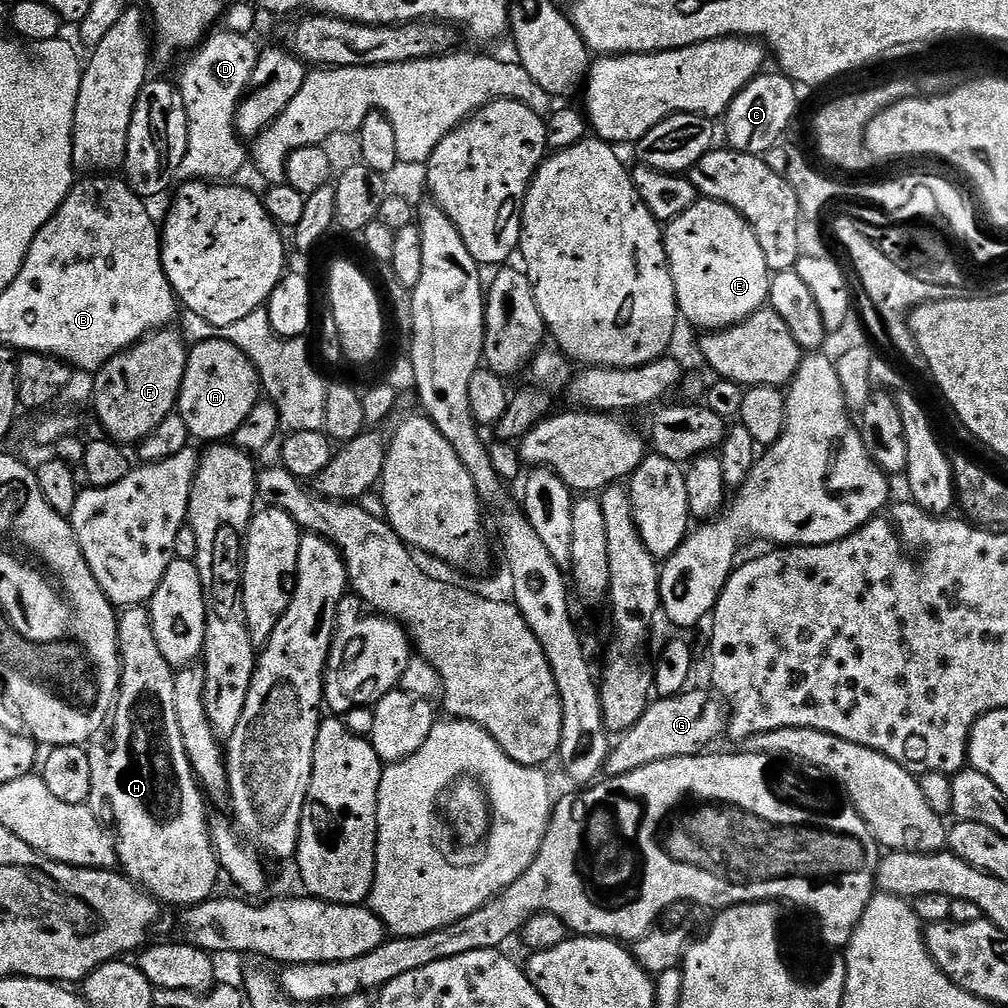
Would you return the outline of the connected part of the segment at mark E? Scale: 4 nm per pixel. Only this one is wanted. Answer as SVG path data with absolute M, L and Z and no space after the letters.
M700 198L697 199L696 203L691 204L681 216L670 221L667 227L663 229L663 234L668 269L672 272L672 281L674 282L674 290L676 291L676 307L679 315L683 319L685 316L694 327L704 328L700 330L703 330L705 333L721 332L724 328L733 328L735 324L741 324L746 318L750 318L768 304L768 295L770 294L773 273L768 271L766 257L762 255L762 246L758 246L758 238L754 238L754 230L746 222L746 218L742 218L742 214L738 214L738 210L734 210L717 200Z

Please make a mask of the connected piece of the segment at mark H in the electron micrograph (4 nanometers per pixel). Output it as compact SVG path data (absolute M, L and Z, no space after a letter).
M147 607L125 608L119 613L116 629L120 643L120 688L110 717L112 745L87 749L90 758L90 794L86 807L105 826L112 824L116 859L123 875L144 889L161 905L191 906L213 899L216 879L222 876L220 863L212 844L210 821L204 813L205 795L188 760L174 706L176 672L162 658L154 642L152 614Z

